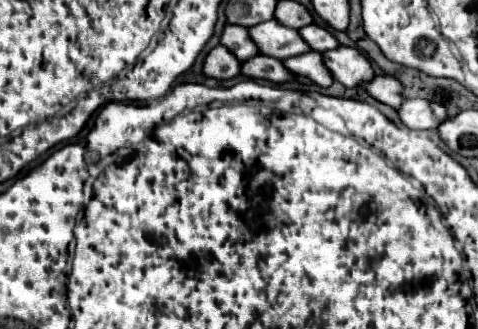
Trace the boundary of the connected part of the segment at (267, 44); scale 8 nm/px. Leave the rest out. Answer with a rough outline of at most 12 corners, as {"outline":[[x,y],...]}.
{"outline":[[277,20],[251,26],[261,54],[287,60],[311,52],[299,32]]}

